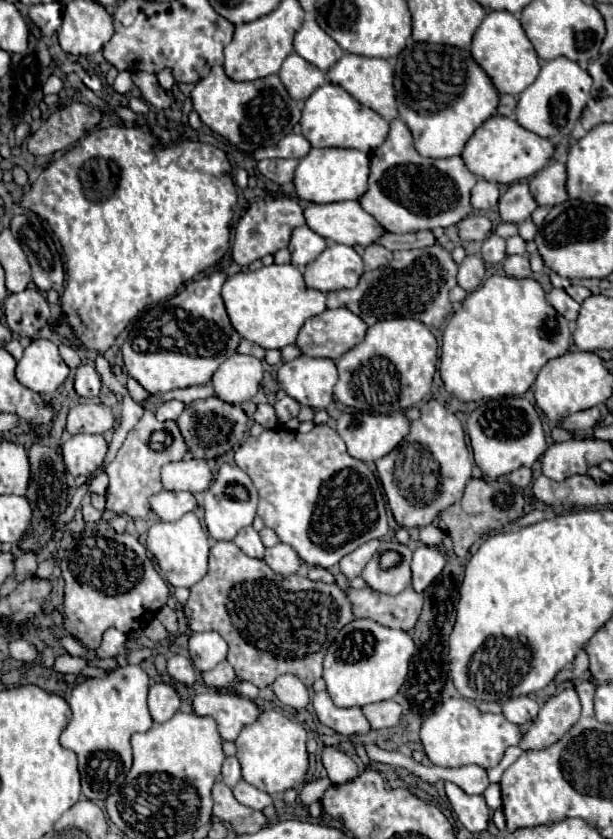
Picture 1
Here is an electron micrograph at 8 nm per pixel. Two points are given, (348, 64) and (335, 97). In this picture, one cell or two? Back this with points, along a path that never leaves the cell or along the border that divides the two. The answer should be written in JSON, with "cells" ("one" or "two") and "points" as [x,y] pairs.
{"cells":"two","points":[[328,82],[339,84],[345,91],[350,92],[355,99],[358,99],[359,103],[374,108],[375,111],[379,112],[379,115],[386,119]]}

